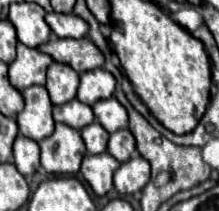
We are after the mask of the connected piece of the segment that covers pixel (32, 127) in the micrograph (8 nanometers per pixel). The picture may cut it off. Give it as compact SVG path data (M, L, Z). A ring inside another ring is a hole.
M32 86L22 90L22 96L26 106L16 116L18 128L24 136L40 142L42 138L48 138L54 132L52 102L50 102L48 90L44 86Z

